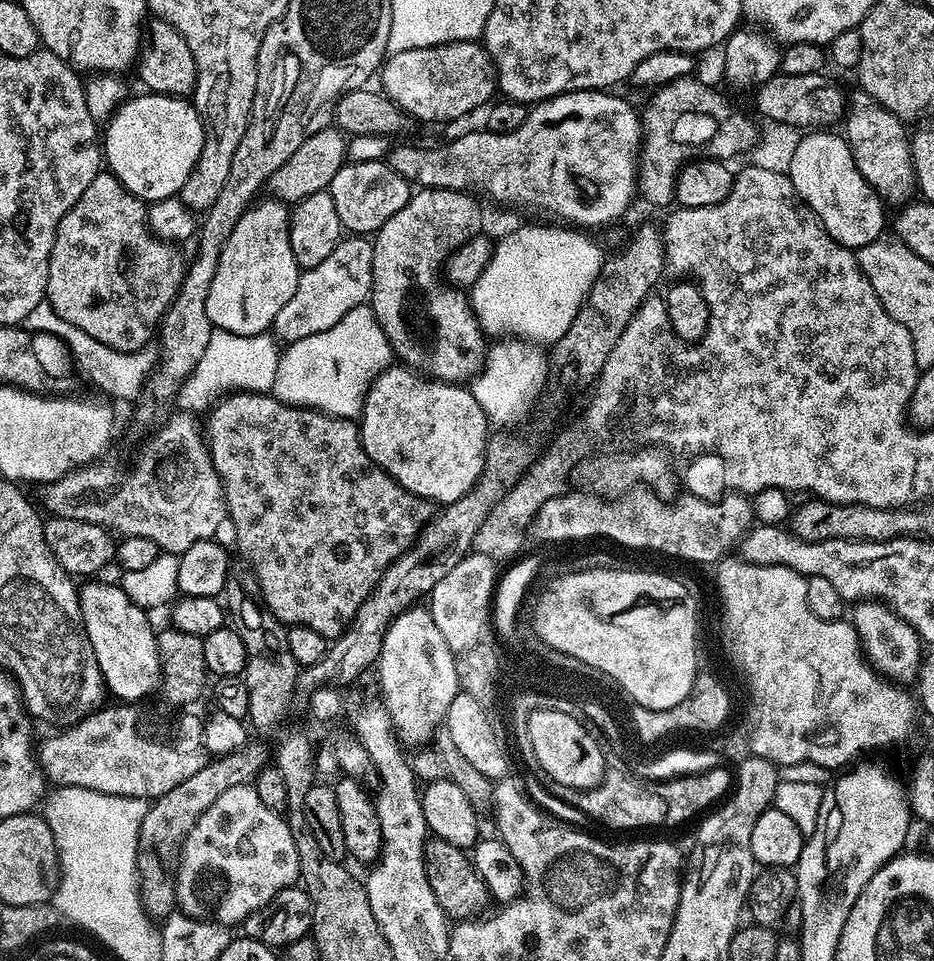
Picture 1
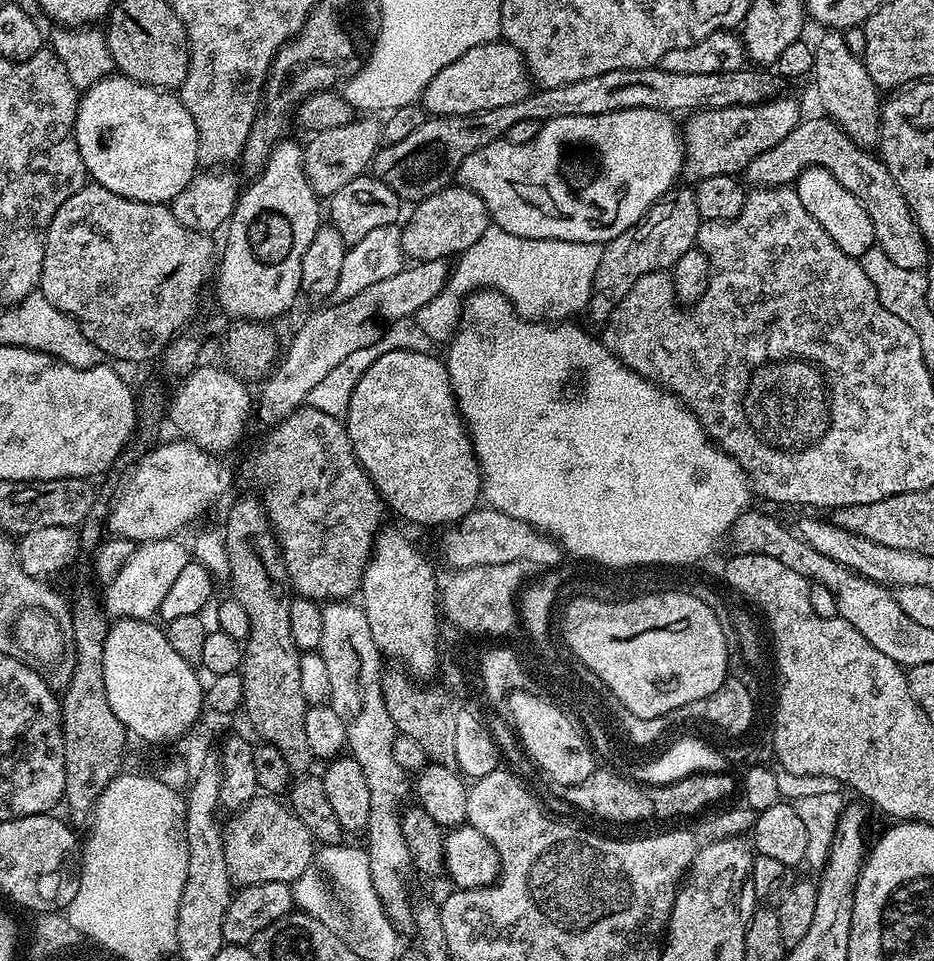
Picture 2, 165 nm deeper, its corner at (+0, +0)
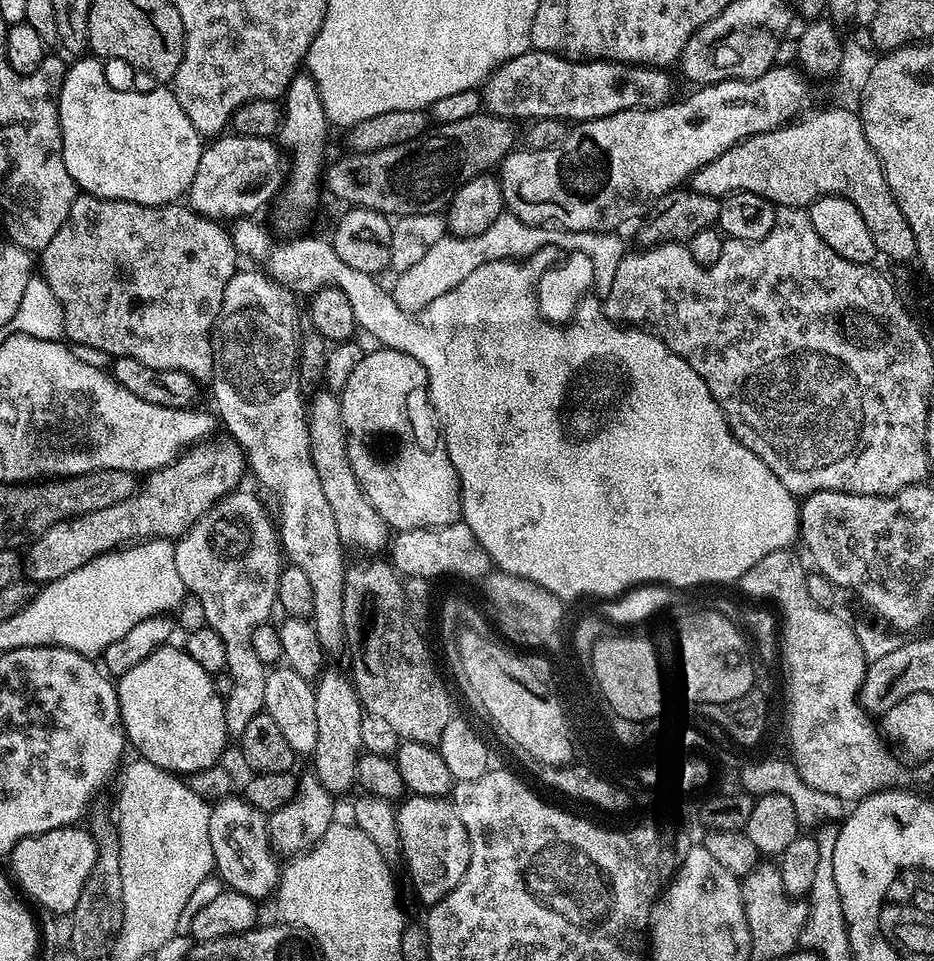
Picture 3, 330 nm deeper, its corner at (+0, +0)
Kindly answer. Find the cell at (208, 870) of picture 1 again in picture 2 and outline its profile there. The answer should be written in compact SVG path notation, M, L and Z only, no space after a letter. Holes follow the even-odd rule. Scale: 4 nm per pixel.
M257 794L235 813L223 829L224 857L229 877L237 885L286 882L292 884L313 867L314 841L310 830L275 795Z

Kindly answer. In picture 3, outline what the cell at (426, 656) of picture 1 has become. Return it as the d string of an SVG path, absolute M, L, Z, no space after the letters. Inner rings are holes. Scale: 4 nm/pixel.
M320 390L311 397L307 405L308 433L310 434L310 458L314 462L314 471L317 472L319 480L322 481L322 491L330 505L330 511L334 514L334 526L338 526L338 538L345 549L361 548L361 553L376 554L379 548L387 549L390 544L390 529L384 519L370 506L370 498L362 490L362 486L354 478L354 466L350 466L348 457L348 431L344 429L342 422L342 406L339 395L332 390Z

